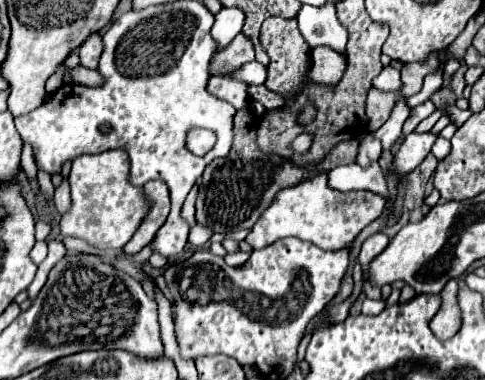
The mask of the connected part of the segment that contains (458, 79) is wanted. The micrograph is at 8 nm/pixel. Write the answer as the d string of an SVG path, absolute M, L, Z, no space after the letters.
M462 62L460 70L454 74L452 84L450 84L450 88L452 88L452 90L454 90L454 94L456 94L456 98L460 98L460 96L462 96L462 90L464 90L464 86L466 86L466 82L464 82L464 72L466 72L466 64Z

